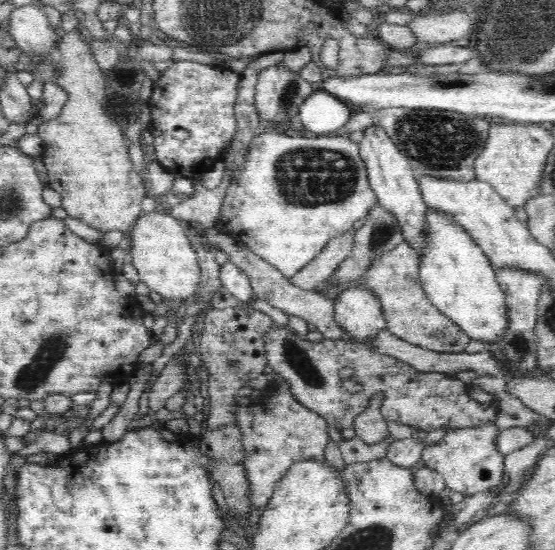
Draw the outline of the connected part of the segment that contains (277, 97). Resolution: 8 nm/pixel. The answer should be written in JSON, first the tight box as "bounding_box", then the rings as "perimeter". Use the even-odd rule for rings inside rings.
{"bounding_box":[255,62,313,128],"perimeter":[[[280,62],[260,72],[255,89],[260,119],[279,124],[280,128],[298,117],[302,104],[313,94],[310,83],[300,77],[300,72],[290,71]]]}

